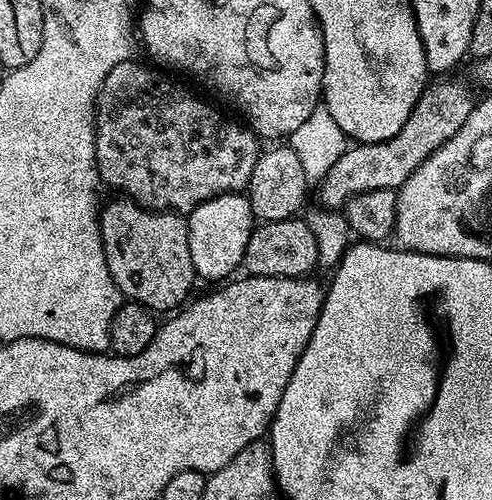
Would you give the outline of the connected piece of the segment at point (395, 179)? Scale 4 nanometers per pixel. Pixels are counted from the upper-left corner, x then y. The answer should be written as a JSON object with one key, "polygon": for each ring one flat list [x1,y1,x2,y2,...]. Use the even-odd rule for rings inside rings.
{"polygon":[[449,77,442,79,445,79,442,83,430,82,426,86,425,92,415,101,415,109,411,109,411,117,407,117,403,129,399,129,395,137,378,143,354,142,346,146,343,157,339,157,339,161,335,161,335,165,331,165,331,169,327,169,319,181,322,208,341,209,348,199,359,193,401,188,411,173,415,173,415,169,419,169,419,165,423,165,423,161,435,153,435,149,459,133,463,121,467,121,471,115,475,95,463,84,452,83]]}

